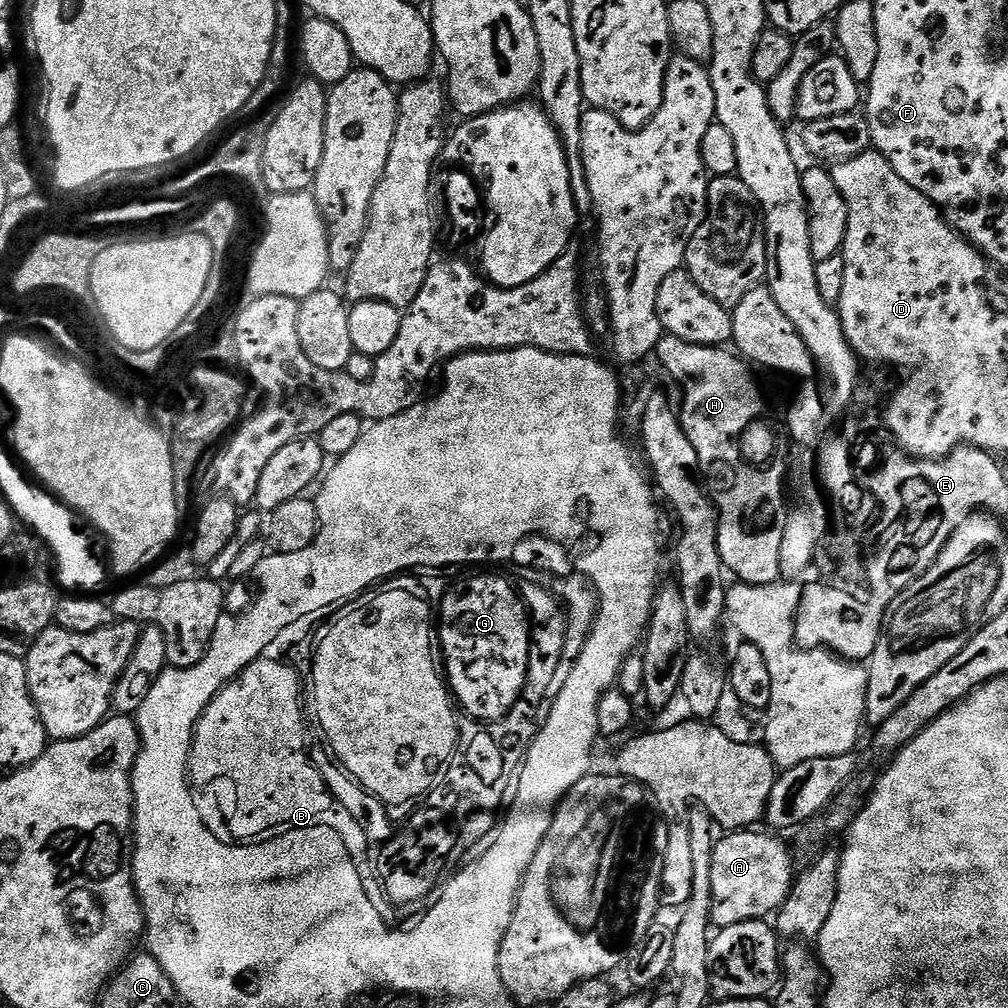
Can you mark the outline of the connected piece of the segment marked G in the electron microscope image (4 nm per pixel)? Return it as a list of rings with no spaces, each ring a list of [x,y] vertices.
[[[503,575],[476,576],[459,582],[446,591],[438,609],[438,644],[440,648],[444,647],[442,663],[454,697],[463,698],[476,716],[498,717],[512,704],[524,680],[525,633],[530,629],[530,612],[515,585]]]

